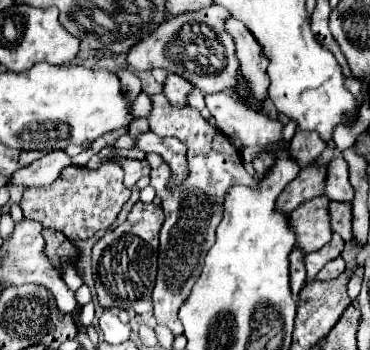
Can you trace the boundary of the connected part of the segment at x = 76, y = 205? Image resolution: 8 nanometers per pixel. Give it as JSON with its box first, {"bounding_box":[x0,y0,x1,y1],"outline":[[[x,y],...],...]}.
{"bounding_box":[20,161,130,239],"outline":[[[102,161],[96,171],[86,167],[66,167],[62,175],[46,185],[46,187],[28,187],[24,189],[20,207],[26,219],[38,221],[44,227],[62,231],[68,239],[90,239],[98,231],[110,229],[110,225],[118,219],[122,207],[130,199],[130,189],[122,183],[122,169],[116,163]]]}

